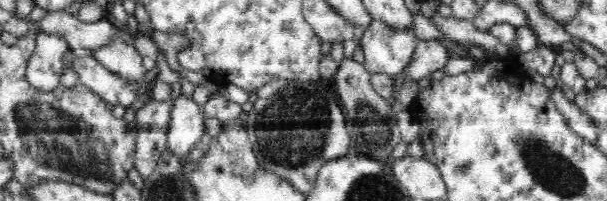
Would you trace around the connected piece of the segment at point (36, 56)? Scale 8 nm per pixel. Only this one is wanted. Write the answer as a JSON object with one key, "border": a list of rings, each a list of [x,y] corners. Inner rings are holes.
{"border":[[[35,30],[35,38],[35,50],[31,54],[25,76],[31,86],[50,91],[60,85],[61,74],[71,69],[71,62],[63,63],[63,56],[72,50],[61,35]]]}

